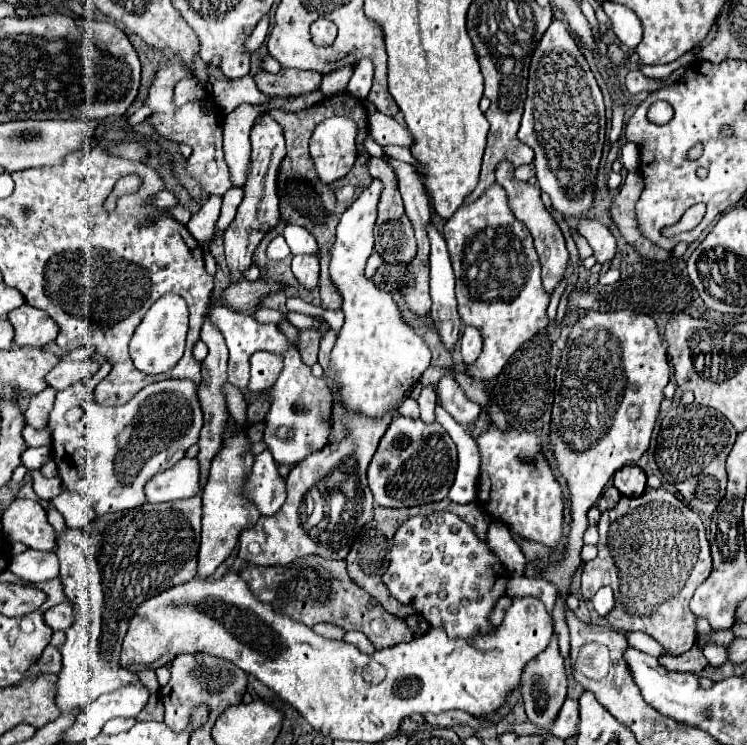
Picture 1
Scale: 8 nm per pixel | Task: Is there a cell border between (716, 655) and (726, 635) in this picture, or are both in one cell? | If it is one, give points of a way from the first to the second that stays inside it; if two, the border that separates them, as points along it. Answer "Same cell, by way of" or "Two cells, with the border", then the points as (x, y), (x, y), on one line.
Two cells, with the border (709, 642), (716, 644), (717, 646), (722, 646), (723, 648), (726, 648)

